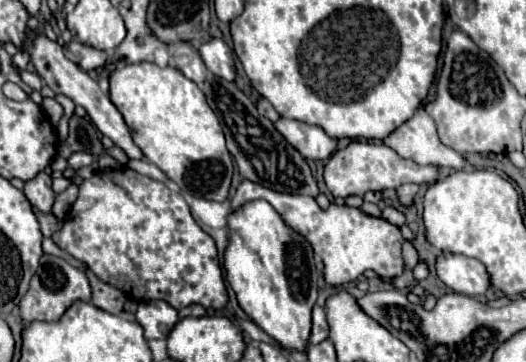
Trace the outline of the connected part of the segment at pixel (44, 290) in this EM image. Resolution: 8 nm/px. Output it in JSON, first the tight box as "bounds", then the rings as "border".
{"bounds":[20,255,90,323],"border":[[[44,255],[40,259],[40,267],[30,281],[30,289],[20,301],[20,313],[24,323],[32,321],[58,321],[74,301],[90,301],[90,283],[84,271],[68,265],[64,259],[54,255]]]}

